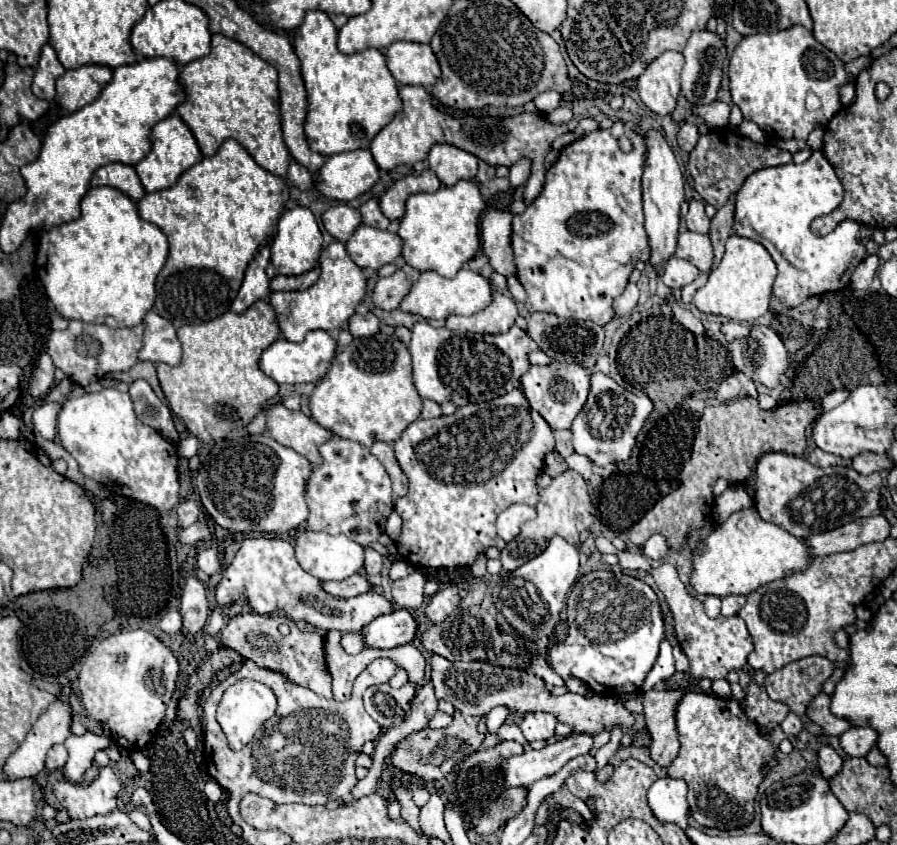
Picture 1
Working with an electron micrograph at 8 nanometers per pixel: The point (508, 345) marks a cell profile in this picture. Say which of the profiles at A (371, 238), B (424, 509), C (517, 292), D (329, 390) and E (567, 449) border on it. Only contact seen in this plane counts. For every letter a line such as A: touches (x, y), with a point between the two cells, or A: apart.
A: apart
B: touches (487, 401)
C: apart
D: touches (411, 373)
E: apart

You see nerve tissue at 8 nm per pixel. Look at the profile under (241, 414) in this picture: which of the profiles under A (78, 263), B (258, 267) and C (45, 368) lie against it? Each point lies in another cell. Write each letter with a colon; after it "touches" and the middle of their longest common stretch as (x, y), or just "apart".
A: apart
B: touches (248, 306)
C: apart

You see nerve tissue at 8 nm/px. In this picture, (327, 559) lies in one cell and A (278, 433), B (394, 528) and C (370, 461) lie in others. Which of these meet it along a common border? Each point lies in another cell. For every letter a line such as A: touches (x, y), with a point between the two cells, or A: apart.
A: apart
B: apart
C: touches (336, 534)

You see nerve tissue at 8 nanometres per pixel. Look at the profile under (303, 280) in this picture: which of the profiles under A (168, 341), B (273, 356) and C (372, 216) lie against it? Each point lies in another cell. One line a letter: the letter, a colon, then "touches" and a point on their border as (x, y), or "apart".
A: apart
B: apart
C: apart

